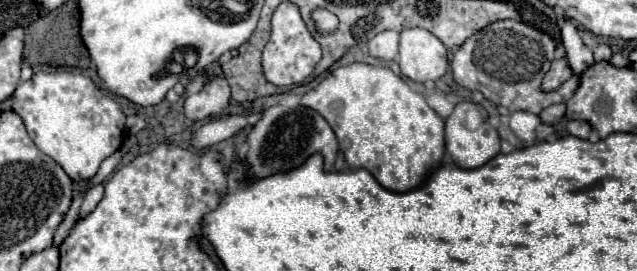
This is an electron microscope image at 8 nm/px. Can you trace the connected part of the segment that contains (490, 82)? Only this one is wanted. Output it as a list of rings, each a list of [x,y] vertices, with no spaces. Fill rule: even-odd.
[[[500,20],[488,28],[470,36],[452,58],[454,82],[466,90],[478,90],[496,106],[504,106],[510,112],[526,110],[540,114],[552,104],[564,104],[578,86],[578,76],[566,80],[558,92],[544,94],[540,90],[540,80],[554,60],[554,40],[522,20]],[[500,60],[500,62],[498,62]]]

